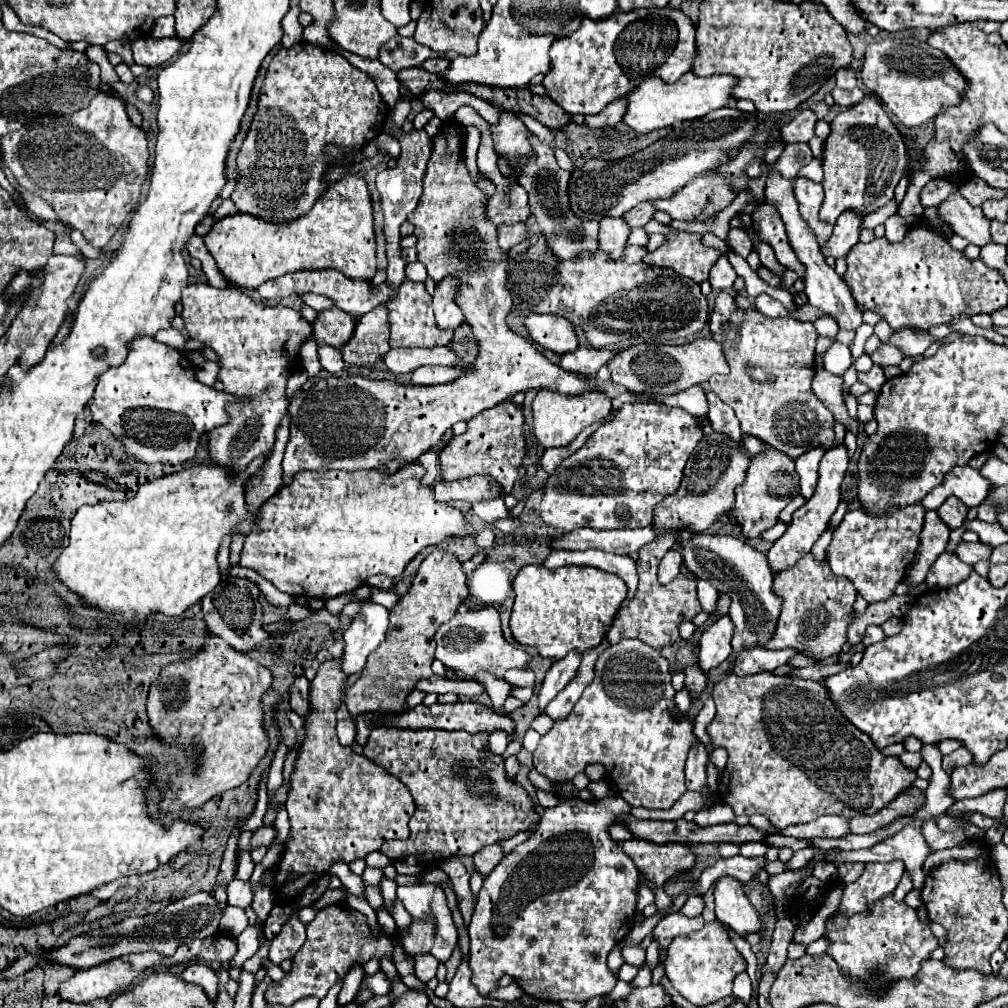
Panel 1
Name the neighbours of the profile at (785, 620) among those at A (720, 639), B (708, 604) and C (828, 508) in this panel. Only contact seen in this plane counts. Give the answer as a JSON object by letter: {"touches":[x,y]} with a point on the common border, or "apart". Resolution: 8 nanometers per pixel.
{"A":"apart","B":"apart","C":{"touches":[795,565]}}

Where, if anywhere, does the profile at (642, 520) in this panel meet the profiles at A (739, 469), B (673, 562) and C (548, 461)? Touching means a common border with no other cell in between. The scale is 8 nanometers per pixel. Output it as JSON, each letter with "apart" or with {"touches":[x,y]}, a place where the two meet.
{"A":{"touches":[679,483]},"B":"apart","C":{"touches":[576,450]}}

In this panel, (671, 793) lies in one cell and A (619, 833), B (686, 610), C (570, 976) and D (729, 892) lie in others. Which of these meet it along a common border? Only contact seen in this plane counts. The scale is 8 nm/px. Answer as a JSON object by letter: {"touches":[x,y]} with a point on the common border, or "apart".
{"A":"apart","B":{"touches":[639,640]},"C":{"touches":[623,799]},"D":"apart"}

